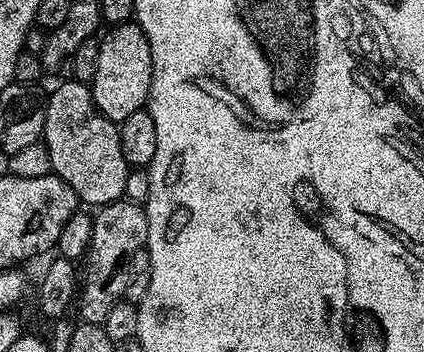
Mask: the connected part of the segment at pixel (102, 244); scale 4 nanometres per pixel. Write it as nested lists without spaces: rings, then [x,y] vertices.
[[[120,199],[102,206],[93,216],[93,239],[87,248],[85,264],[87,273],[82,274],[81,288],[77,294],[77,313],[80,322],[101,325],[109,319],[109,311],[124,300],[127,292],[127,261],[133,251],[144,248],[149,235],[147,210],[135,201]]]

